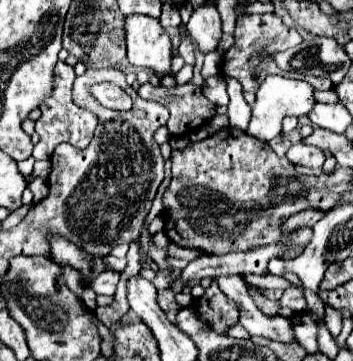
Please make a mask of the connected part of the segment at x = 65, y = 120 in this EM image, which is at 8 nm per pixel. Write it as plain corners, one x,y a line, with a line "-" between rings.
59,62
55,68
55,92
53,96
45,102
45,106
41,106
41,118
35,122
35,132
39,134
39,144
33,148
33,158
35,160
49,160
55,146
61,142
69,142
77,148
87,148
91,138
93,138
93,130
97,126
97,120
91,112
77,108
71,100
71,90
73,90
73,82
75,82
75,70
73,66

